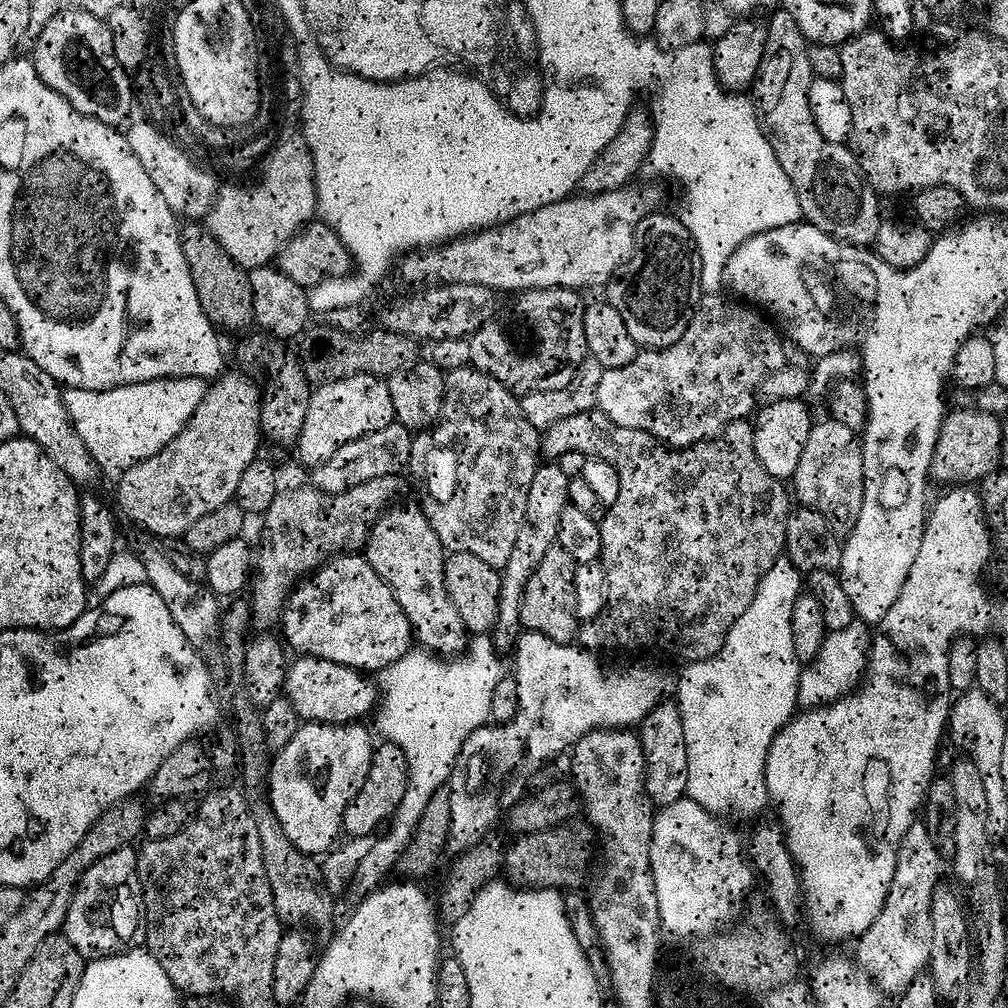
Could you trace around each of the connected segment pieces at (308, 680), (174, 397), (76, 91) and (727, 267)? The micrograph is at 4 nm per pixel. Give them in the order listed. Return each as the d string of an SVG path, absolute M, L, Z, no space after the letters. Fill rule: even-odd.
M301 655L287 665L284 673L283 695L294 706L296 715L304 722L347 723L357 721L359 718L373 711L376 700L375 693L368 690L367 684L355 668L347 668L345 664L335 664L329 660L321 660L319 656Z
M198 376L147 380L141 384L124 384L121 388L107 388L105 392L63 389L64 404L80 440L91 450L93 459L106 470L123 470L161 452L182 431L198 402L202 402L205 391L205 381Z
M65 7L46 22L42 34L35 37L36 49L30 53L30 59L42 82L68 99L81 114L93 116L104 124L123 125L129 119L128 111L134 108L133 81L114 54L107 23L80 8Z
M787 224L760 232L737 245L724 263L723 283L750 303L761 304L765 313L788 308L788 316L804 320L804 284L861 284L866 279L863 264L852 252L855 251L812 224Z

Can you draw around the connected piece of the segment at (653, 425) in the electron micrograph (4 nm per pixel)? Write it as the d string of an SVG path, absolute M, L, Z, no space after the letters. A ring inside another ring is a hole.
M716 294L705 295L699 304L687 317L684 333L672 345L637 351L628 364L604 370L598 384L597 405L599 411L604 411L613 420L609 421L615 427L636 428L668 444L699 445L715 437L725 424L732 423L737 417L747 417L747 412L753 411L752 395L757 395L760 381L769 372L785 367L781 333L763 315L747 316L740 308L731 312L727 302L719 300Z

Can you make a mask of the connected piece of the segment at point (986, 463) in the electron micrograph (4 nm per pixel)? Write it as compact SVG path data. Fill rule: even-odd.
M972 408L949 411L940 423L930 476L933 481L936 479L940 484L948 484L944 486L964 486L972 482L968 480L979 482L986 473L993 471L994 465L999 461L1001 421L989 412Z

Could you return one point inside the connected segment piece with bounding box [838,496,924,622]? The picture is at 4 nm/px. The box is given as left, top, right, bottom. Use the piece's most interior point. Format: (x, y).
(875, 560)

